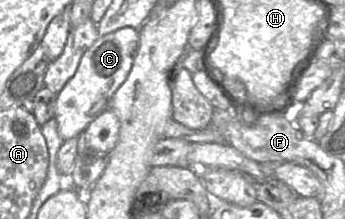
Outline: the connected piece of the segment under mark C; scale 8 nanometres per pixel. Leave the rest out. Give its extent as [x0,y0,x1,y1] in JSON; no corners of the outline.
[54,27,139,142]

